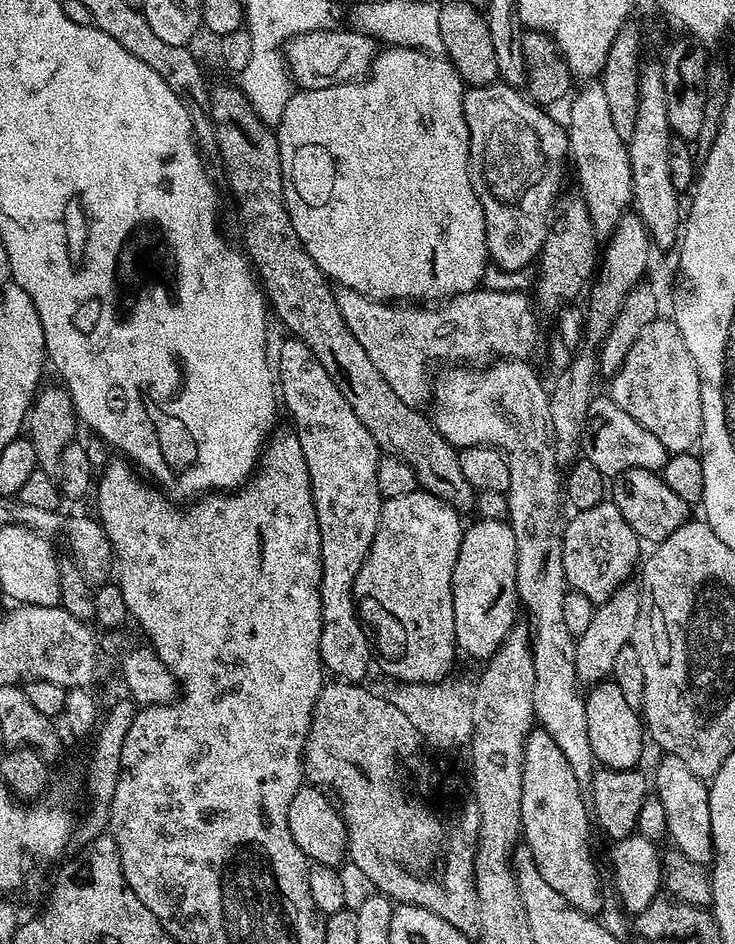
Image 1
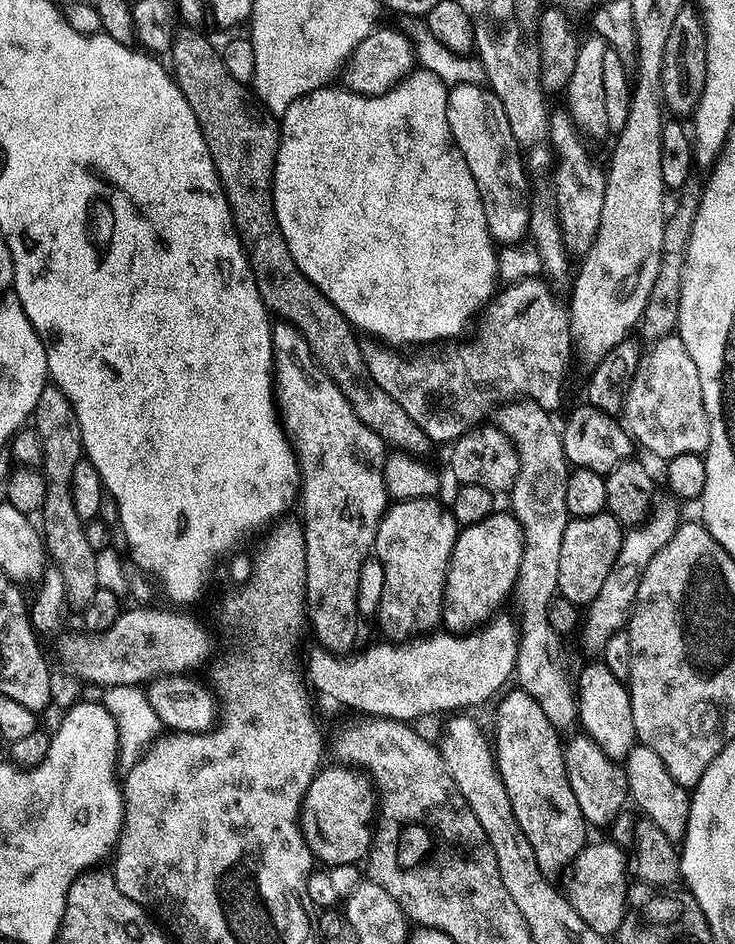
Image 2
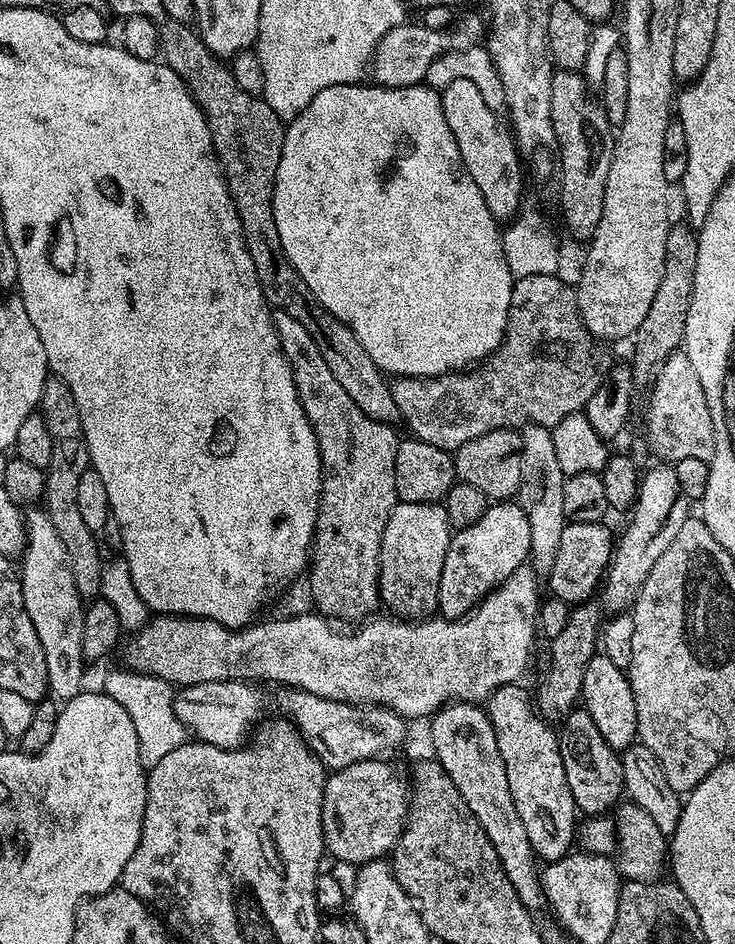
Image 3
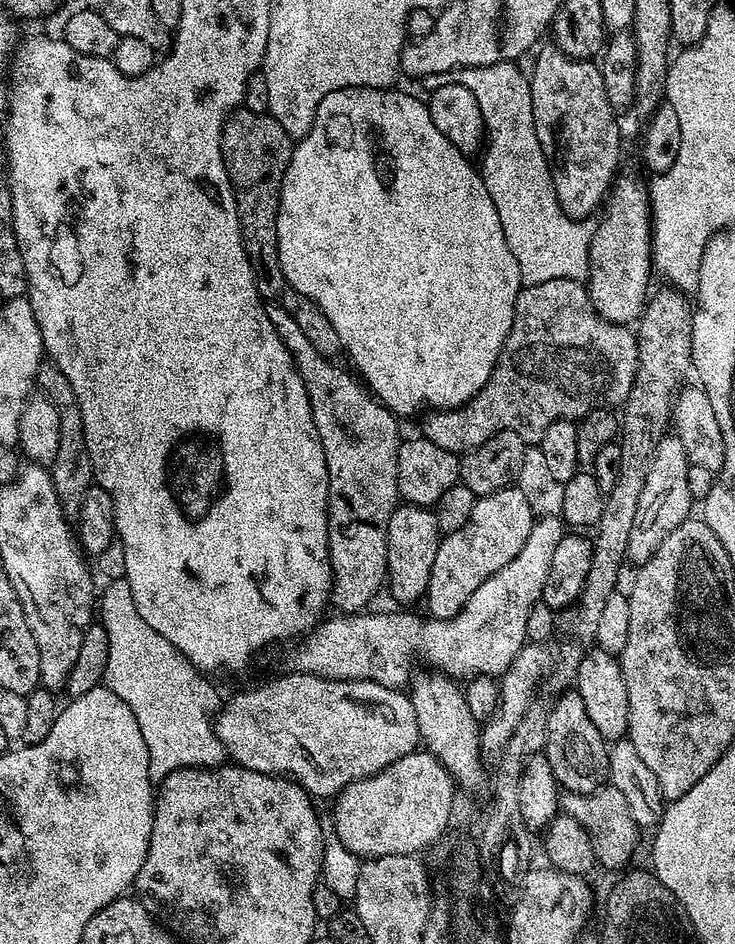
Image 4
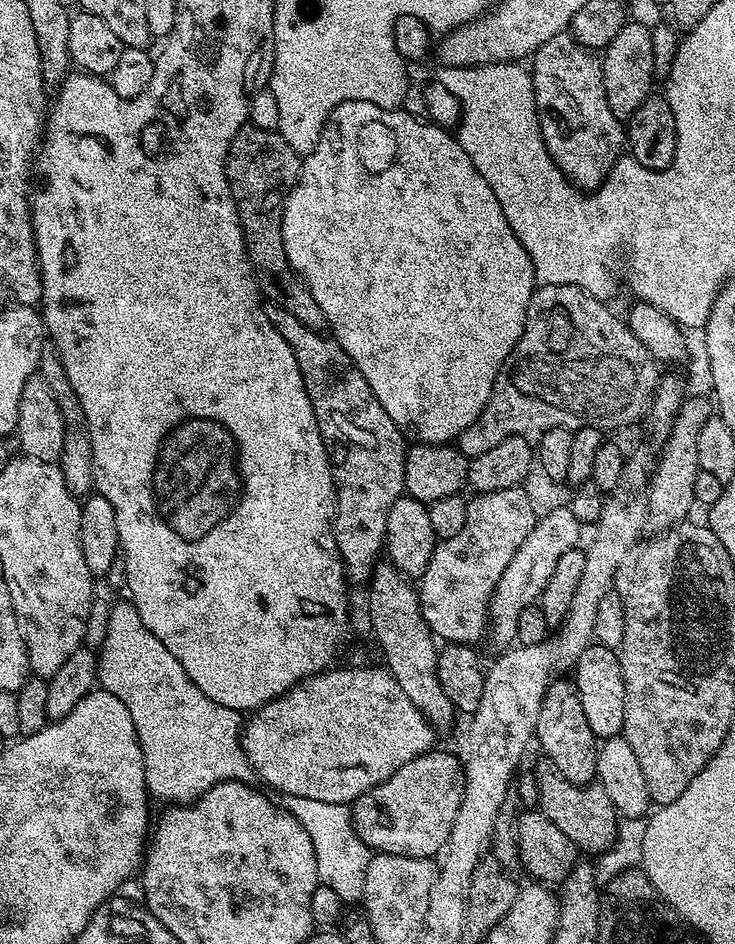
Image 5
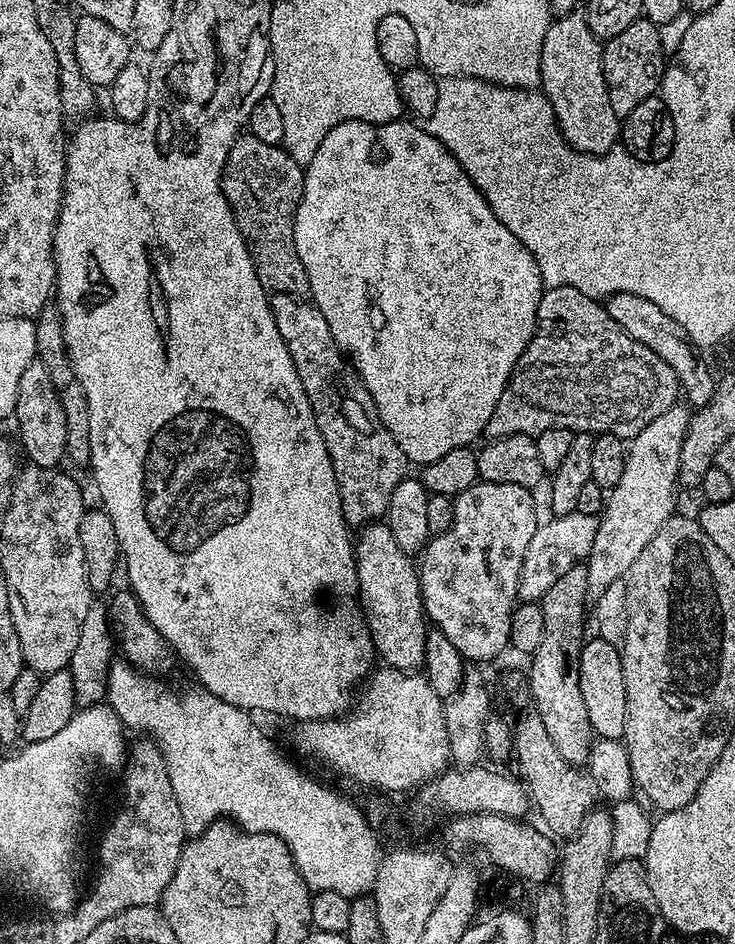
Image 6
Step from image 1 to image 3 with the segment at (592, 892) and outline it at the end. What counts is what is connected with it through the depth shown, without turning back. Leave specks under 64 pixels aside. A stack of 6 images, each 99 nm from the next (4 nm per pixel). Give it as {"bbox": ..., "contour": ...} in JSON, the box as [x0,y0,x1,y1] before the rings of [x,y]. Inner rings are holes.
{"bbox":[488,683,578,862],"contour":[[[519,683],[507,684],[488,695],[488,720],[498,738],[498,750],[506,766],[506,782],[510,782],[510,798],[514,798],[514,810],[518,810],[518,818],[522,818],[522,826],[526,826],[526,838],[530,838],[533,852],[544,862],[563,860],[573,851],[577,839],[578,809],[574,794],[570,794],[570,782],[566,782],[566,766],[562,766],[557,729],[536,711],[530,703],[529,693],[527,696],[520,687]]]}

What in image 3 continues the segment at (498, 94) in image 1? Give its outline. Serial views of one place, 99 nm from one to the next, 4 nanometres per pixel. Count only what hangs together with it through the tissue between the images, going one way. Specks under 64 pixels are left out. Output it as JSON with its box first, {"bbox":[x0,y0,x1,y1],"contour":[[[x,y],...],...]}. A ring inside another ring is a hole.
{"bbox":[440,78,524,222],"contour":[[[457,78],[440,92],[442,114],[446,114],[446,126],[450,126],[450,134],[454,134],[454,142],[458,142],[458,154],[462,154],[462,162],[482,190],[482,198],[486,198],[486,206],[490,214],[498,222],[511,221],[520,211],[520,191],[524,184],[520,181],[522,161],[516,151],[516,142],[509,125],[499,120],[497,109],[486,106],[482,102],[482,94],[478,94],[478,86],[466,78]]]}

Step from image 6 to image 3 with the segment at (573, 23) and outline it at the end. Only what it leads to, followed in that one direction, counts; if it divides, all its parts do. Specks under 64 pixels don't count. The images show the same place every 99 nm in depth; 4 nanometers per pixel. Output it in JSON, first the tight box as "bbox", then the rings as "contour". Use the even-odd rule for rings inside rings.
{"bbox":[550,71,614,241],"contour":[[[553,71],[550,86],[550,118],[556,135],[556,151],[558,153],[558,201],[560,212],[564,215],[564,224],[568,232],[576,240],[591,241],[598,230],[598,222],[602,222],[602,198],[606,198],[606,174],[610,174],[610,158],[614,139],[613,125],[608,123],[603,103],[588,87],[580,72]]]}

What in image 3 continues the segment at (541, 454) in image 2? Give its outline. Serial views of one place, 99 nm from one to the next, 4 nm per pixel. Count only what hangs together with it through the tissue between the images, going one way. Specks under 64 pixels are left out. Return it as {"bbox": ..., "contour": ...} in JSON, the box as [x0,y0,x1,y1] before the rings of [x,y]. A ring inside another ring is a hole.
{"bbox":[518,424,565,574],"contour":[[[542,424],[527,425],[520,432],[522,438],[522,482],[518,493],[520,509],[530,522],[530,567],[537,574],[546,574],[554,566],[554,554],[558,554],[558,538],[562,538],[565,518],[562,514],[562,486],[565,482],[562,466],[558,466],[558,458],[554,455],[554,438],[551,431]]]}

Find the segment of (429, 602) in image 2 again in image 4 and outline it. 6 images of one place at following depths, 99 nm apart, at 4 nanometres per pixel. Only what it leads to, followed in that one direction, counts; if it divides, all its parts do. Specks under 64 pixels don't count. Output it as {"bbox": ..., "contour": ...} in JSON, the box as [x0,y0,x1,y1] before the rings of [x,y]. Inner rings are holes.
{"bbox":[386,502,442,606],"contour":[[[407,502],[396,507],[388,527],[388,575],[386,580],[390,588],[392,584],[392,596],[400,603],[397,605],[412,606],[415,600],[425,599],[430,582],[430,570],[434,566],[434,557],[438,554],[441,539],[442,533],[436,521],[435,511]]]}

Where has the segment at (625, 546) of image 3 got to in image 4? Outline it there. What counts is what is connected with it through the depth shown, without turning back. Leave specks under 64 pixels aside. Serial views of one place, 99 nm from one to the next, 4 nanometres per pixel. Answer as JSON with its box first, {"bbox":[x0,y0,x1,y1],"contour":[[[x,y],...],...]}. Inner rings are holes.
{"bbox":[628,434,694,565],"contour":[[[666,434],[658,442],[658,450],[654,450],[654,462],[650,462],[650,474],[646,474],[646,487],[642,490],[642,498],[638,498],[638,514],[634,514],[634,526],[630,529],[630,546],[628,560],[633,565],[644,564],[656,553],[658,546],[683,520],[689,519],[688,512],[694,507],[690,490],[686,487],[688,473],[688,456],[684,452],[682,442],[674,434]]]}

